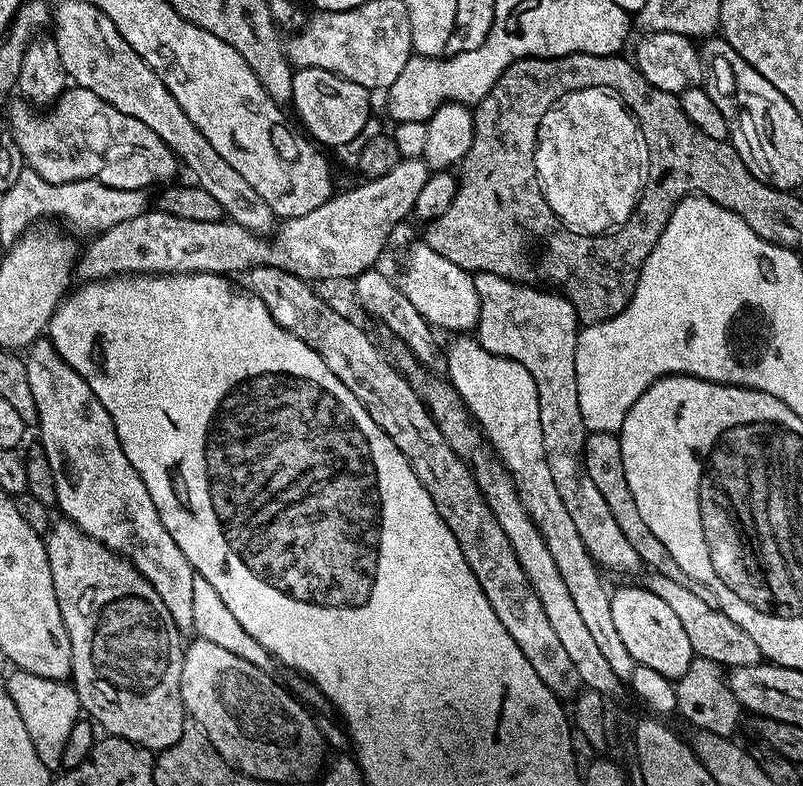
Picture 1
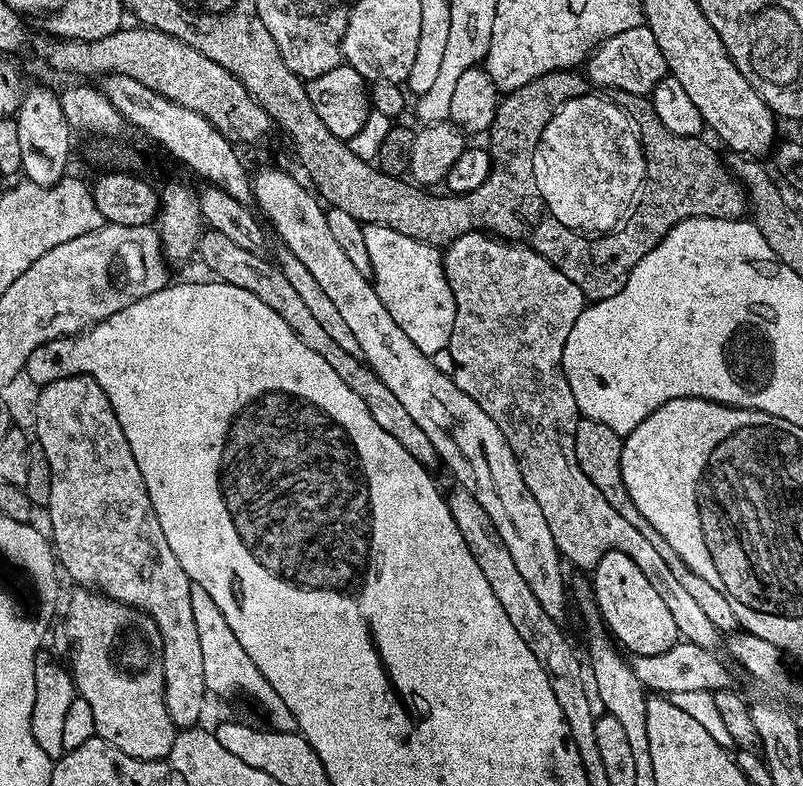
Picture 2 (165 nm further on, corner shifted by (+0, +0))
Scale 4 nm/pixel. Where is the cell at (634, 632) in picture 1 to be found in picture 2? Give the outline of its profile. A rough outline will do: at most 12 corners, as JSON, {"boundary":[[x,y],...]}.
{"boundary":[[608,552],[590,587],[600,619],[632,656],[681,639],[634,558]]}

